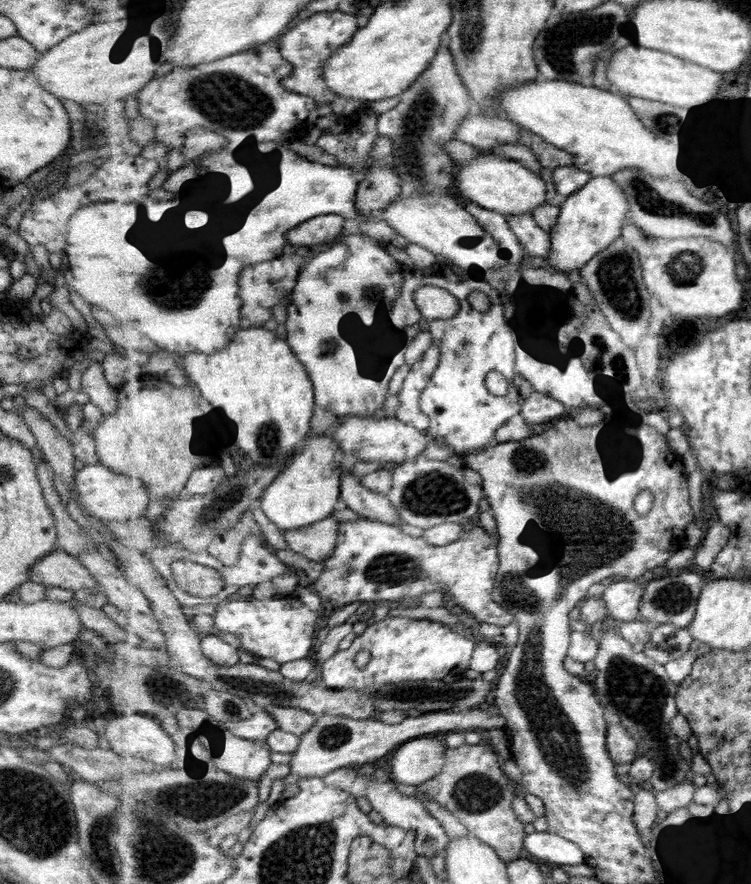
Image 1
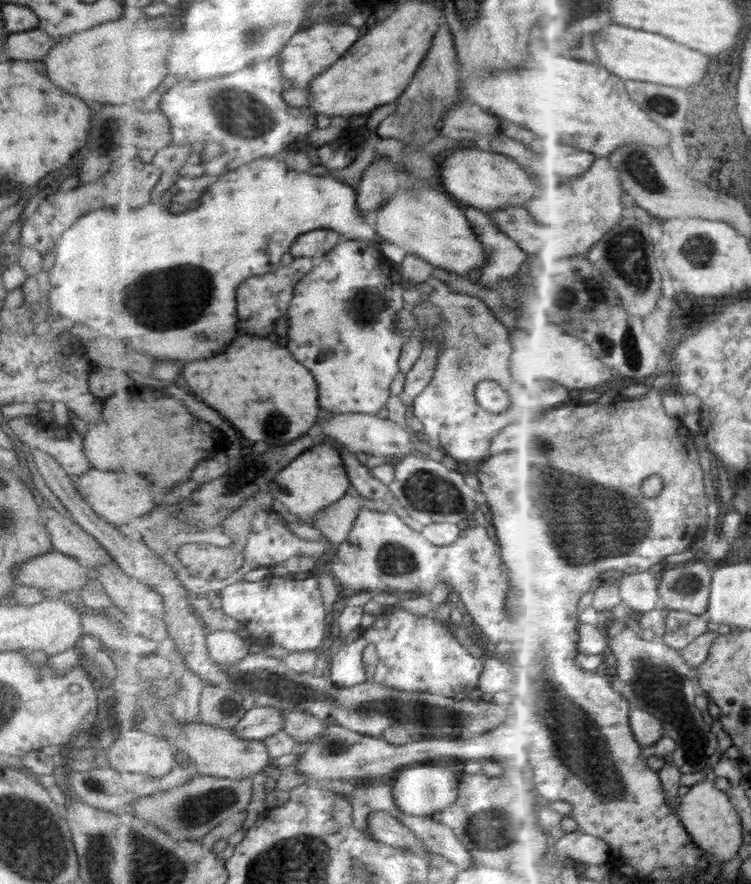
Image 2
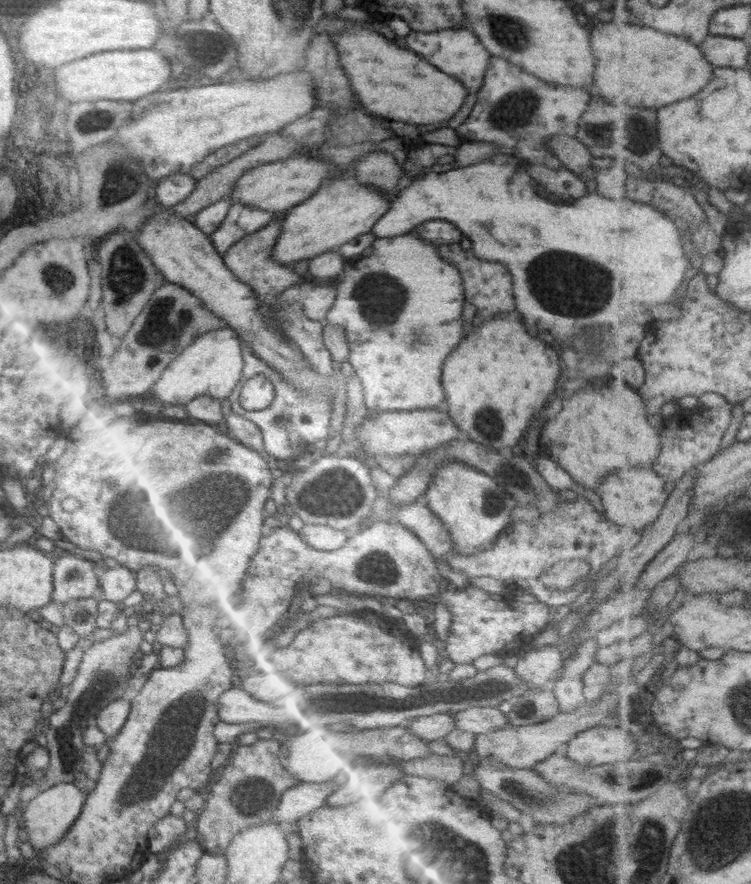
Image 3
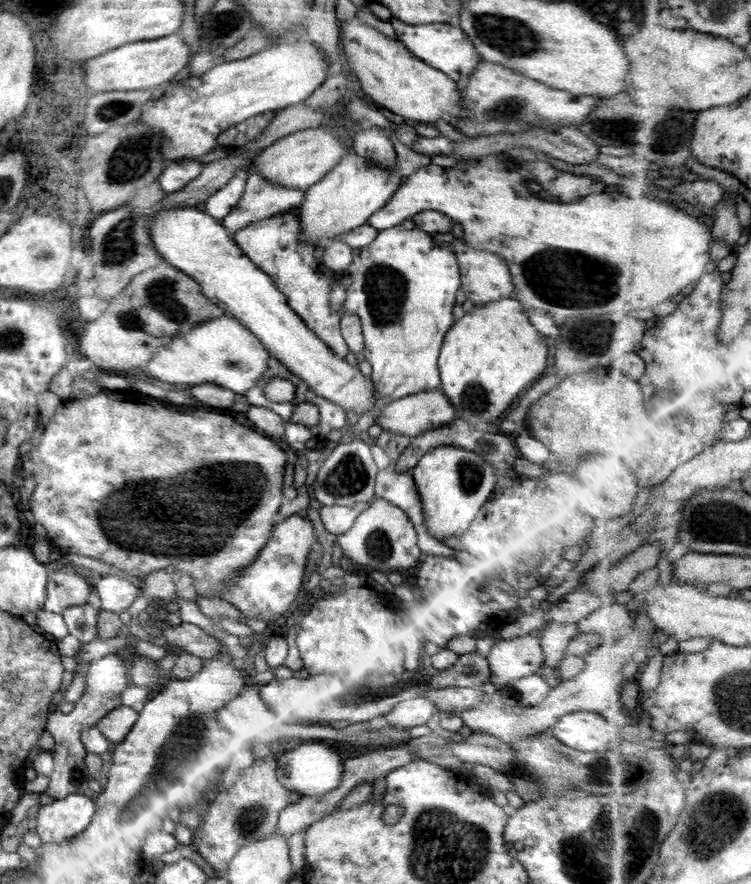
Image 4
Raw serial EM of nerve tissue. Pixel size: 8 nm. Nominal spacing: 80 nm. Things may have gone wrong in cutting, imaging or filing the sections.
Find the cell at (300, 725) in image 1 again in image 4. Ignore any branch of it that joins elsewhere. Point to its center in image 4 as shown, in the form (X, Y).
(416, 711)

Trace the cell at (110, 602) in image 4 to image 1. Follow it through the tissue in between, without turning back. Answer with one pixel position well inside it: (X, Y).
(624, 598)

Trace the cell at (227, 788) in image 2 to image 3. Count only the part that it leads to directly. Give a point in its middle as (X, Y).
(548, 804)

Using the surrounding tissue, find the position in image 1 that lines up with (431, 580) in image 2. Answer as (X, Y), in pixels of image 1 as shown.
(426, 579)

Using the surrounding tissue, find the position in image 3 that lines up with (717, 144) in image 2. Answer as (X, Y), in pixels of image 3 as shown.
(35, 164)

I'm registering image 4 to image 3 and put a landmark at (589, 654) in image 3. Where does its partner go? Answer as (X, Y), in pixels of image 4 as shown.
(568, 641)

